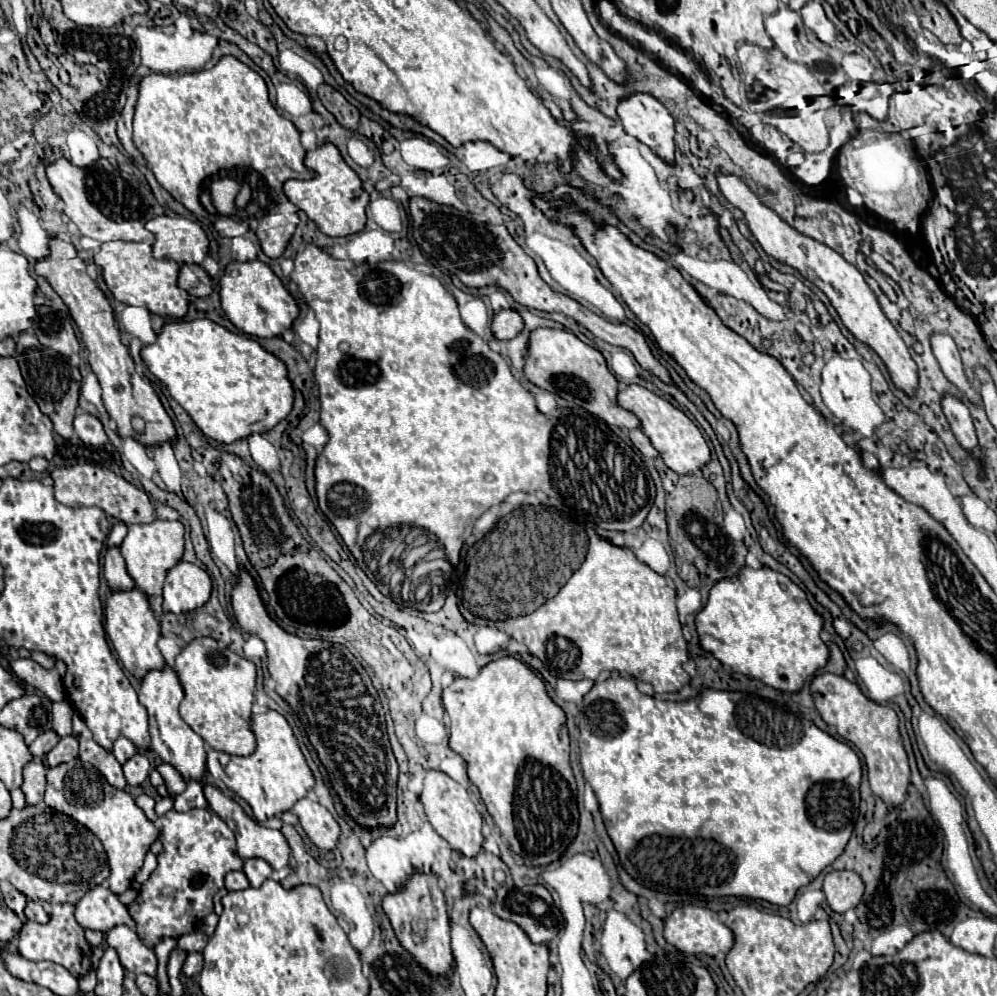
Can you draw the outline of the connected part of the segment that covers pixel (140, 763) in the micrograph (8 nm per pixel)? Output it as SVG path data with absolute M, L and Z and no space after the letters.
M143 753L133 755L133 759L129 759L129 761L123 765L123 773L125 773L127 785L131 785L131 787L141 785L141 783L147 779L149 769L151 769L151 765L149 765L149 761L147 761L147 757L145 757Z

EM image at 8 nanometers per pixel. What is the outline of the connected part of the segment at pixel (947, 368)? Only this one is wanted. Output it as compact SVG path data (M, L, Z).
M933 335L931 337L931 345L933 345L933 353L945 373L945 377L975 405L981 405L981 395L971 387L969 379L963 373L963 363L961 363L961 355L957 351L955 341L949 335Z

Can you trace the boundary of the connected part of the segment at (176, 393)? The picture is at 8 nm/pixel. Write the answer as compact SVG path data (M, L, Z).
M211 319L171 321L165 323L157 341L141 349L141 359L147 369L167 387L171 397L191 415L197 427L219 443L233 443L251 433L265 433L285 419L293 407L293 389L287 379L287 369L281 359L267 353L257 341L247 335L235 335Z

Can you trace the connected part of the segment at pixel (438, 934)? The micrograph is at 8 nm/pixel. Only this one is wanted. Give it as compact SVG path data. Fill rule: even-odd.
M413 875L413 879L409 879L409 883L401 891L383 899L383 911L387 913L401 947L413 955L415 963L423 971L427 971L431 977L449 977L453 973L445 897L431 875Z

